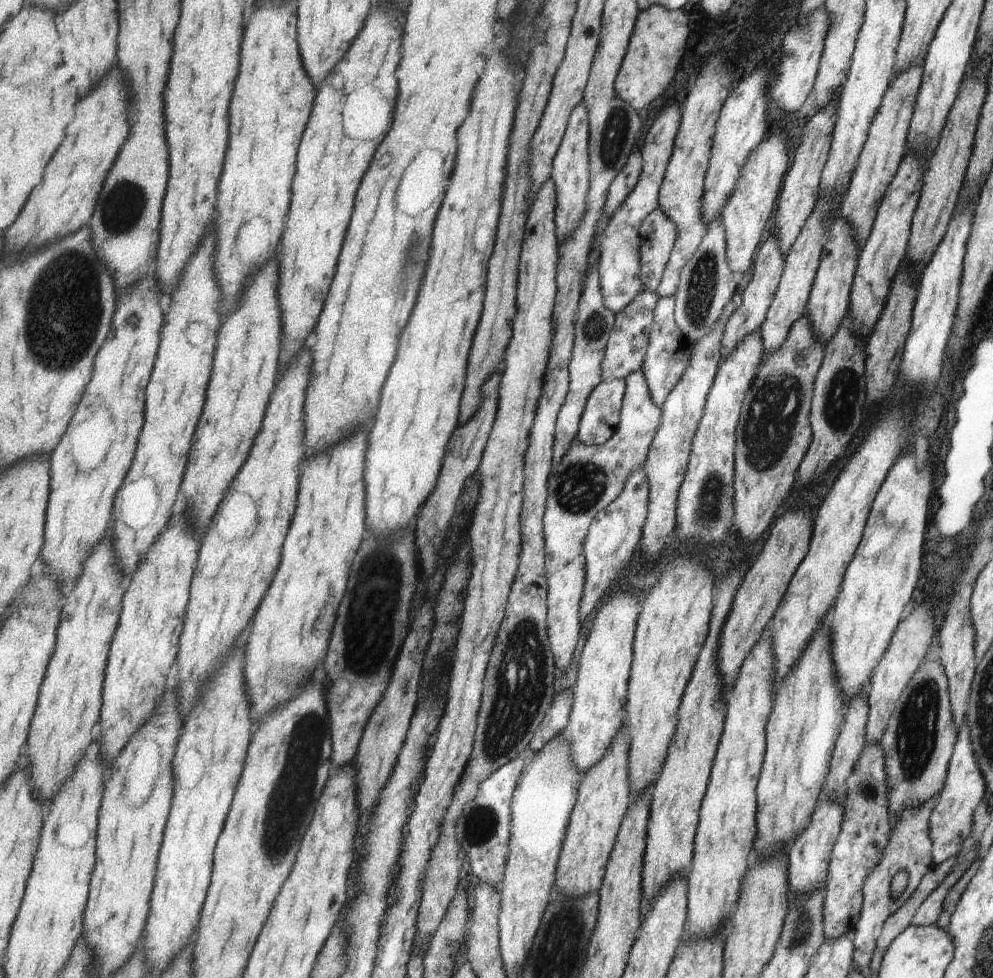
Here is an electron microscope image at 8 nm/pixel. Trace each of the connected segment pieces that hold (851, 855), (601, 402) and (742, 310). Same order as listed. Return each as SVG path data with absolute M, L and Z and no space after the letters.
M877 743L865 744L858 756L857 762L853 765L851 774L845 779L846 801L844 802L844 813L840 824L841 830L837 835L835 844L831 849L828 862L826 879L824 880L823 910L822 910L822 935L825 941L838 939L846 933L850 935L855 922L857 922L860 906L862 905L861 889L865 877L871 869L880 861L881 851L888 841L891 824L888 818L886 801L884 758L880 746Z
M625 379L601 381L585 407L578 440L588 447L604 445L617 432L623 398Z
M772 234L757 249L756 260L753 261L751 280L749 280L741 294L741 304L737 306L737 310L732 310L724 324L720 338L720 363L734 351L740 342L744 341L748 334L757 331L759 325L765 320L767 309L774 297L774 292L784 267L784 258L777 248Z

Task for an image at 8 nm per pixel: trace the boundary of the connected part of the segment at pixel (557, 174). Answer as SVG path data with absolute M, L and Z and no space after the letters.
M584 100L572 114L568 130L554 160L552 179L556 182L557 236L561 245L567 241L574 231L580 228L588 212L588 194L591 186L590 178L590 144L591 144L589 109Z

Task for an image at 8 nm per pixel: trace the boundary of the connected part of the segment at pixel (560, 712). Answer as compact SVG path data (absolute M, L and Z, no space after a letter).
M572 688L555 696L552 709L541 723L540 730L533 737L530 748L537 754L540 753L559 734L567 732L574 703Z

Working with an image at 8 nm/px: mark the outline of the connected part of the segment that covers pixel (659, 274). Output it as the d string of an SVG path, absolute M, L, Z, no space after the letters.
M657 207L657 210L644 220L640 235L642 238L642 281L645 289L656 291L672 257L679 231L666 212L661 207Z

